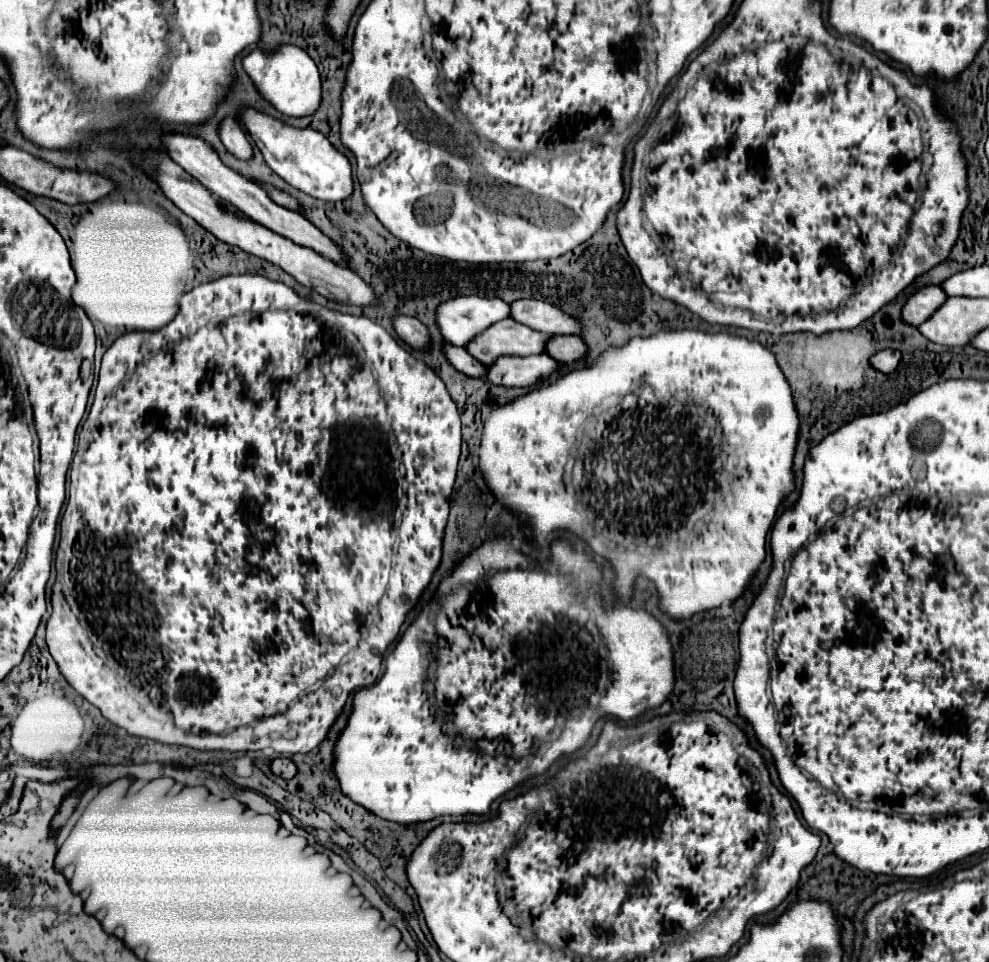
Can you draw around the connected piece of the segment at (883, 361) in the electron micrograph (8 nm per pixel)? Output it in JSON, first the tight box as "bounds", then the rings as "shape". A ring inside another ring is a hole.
{"bounds":[870,349,902,373],"shape":[[[884,349],[884,351],[878,351],[876,355],[870,357],[870,365],[880,371],[880,373],[894,373],[898,363],[900,363],[900,357],[902,353],[900,351],[892,351],[892,349]]]}

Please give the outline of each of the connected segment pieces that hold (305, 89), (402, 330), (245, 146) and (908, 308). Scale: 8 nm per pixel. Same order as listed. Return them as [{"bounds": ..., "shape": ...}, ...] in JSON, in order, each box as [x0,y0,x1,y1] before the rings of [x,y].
[{"bounds":[242,45,322,117],"shape":[[[284,45],[284,49],[268,53],[256,47],[242,59],[242,67],[252,79],[256,91],[282,115],[310,117],[318,111],[322,99],[322,81],[316,63],[308,57],[308,53],[304,53],[304,49],[296,49],[296,45]]]},{"bounds":[394,315,430,351],"shape":[[[396,315],[394,317],[394,329],[398,333],[398,337],[410,345],[416,351],[428,351],[430,349],[430,333],[426,329],[426,325],[414,317],[406,317],[406,315]]]},{"bounds":[218,117,252,159],"shape":[[[226,117],[222,119],[220,127],[218,127],[218,135],[220,135],[220,141],[224,143],[224,147],[238,159],[250,159],[252,157],[252,147],[242,131],[242,127],[232,119],[232,117]]]},{"bounds":[902,285,948,327],"shape":[[[928,285],[906,301],[902,309],[902,319],[908,325],[918,327],[928,321],[928,317],[932,317],[932,313],[936,313],[936,309],[940,309],[946,299],[948,295],[944,293],[944,289],[940,289],[938,285]]]}]

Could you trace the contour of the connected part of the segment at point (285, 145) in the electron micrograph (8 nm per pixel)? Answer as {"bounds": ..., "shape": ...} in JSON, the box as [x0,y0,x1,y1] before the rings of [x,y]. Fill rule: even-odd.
{"bounds":[240,107,354,203],"shape":[[[252,107],[240,109],[240,123],[262,151],[268,167],[298,191],[332,203],[344,201],[352,195],[354,191],[352,165],[348,157],[342,151],[338,151],[320,131],[314,131],[310,127],[296,129],[284,125],[282,121],[264,115]]]}

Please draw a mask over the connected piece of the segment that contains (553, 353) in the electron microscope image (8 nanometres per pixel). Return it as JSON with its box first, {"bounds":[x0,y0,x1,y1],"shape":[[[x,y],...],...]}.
{"bounds":[546,335,588,363],"shape":[[[556,335],[556,337],[550,337],[546,353],[552,359],[560,361],[560,363],[576,363],[576,361],[586,359],[588,345],[578,335],[576,337],[572,337],[572,335]]]}

